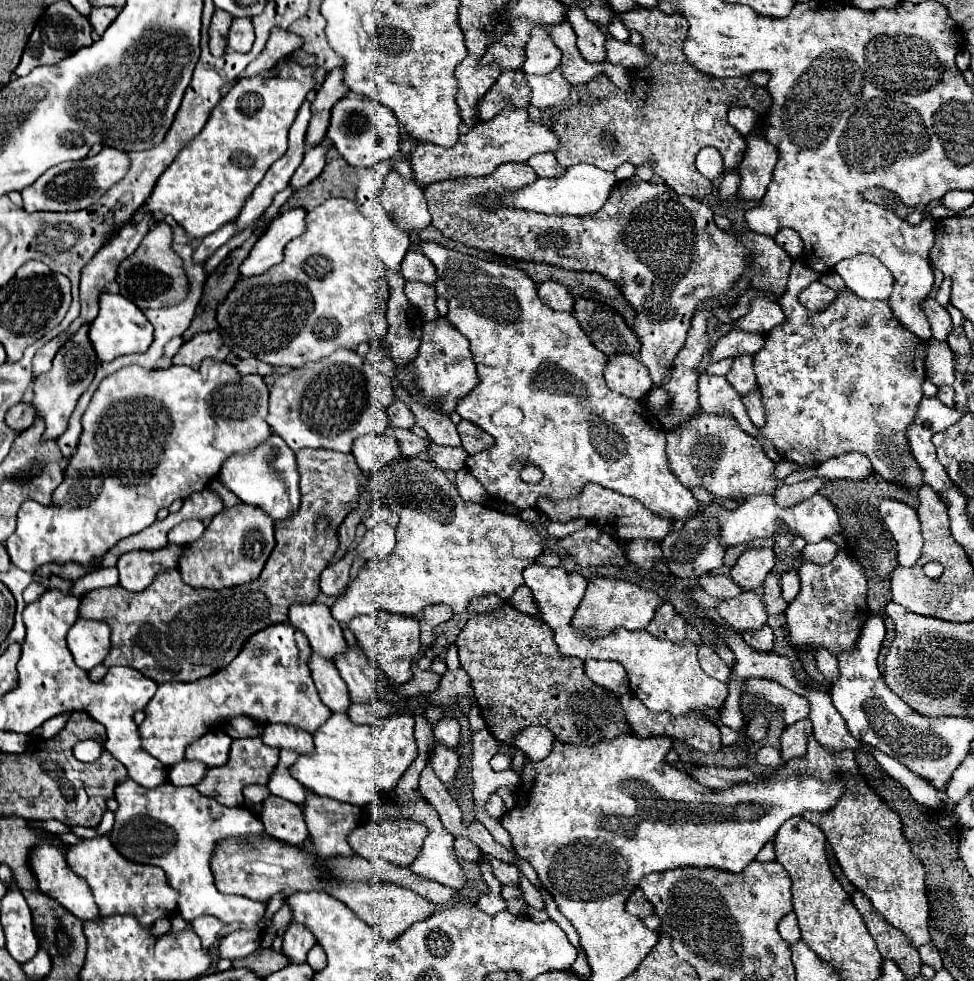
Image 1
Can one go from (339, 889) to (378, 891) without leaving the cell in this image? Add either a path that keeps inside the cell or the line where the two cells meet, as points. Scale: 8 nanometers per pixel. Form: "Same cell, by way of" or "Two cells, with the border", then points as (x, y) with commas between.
Same cell, by way of (361, 896)

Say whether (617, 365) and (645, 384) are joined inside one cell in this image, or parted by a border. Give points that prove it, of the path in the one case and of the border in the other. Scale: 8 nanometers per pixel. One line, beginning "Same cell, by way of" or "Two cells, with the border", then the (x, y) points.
Same cell, by way of (624, 361), (640, 385)

